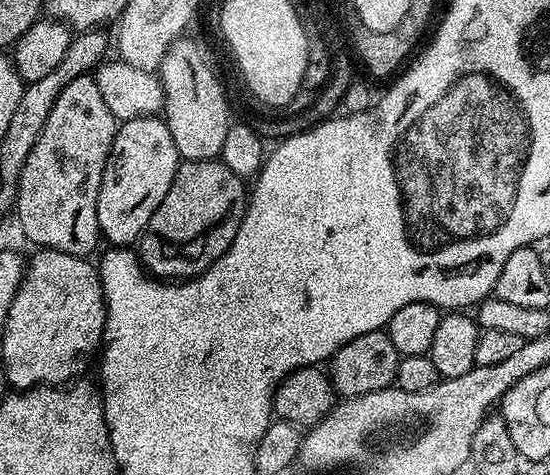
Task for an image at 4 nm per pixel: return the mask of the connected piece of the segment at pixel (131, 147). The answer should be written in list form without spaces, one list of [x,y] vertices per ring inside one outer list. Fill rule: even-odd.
[[[165,118],[128,119],[117,124],[96,205],[98,229],[105,242],[129,248],[141,240],[152,213],[172,185],[172,177],[176,177],[179,162],[176,141],[172,141]]]

